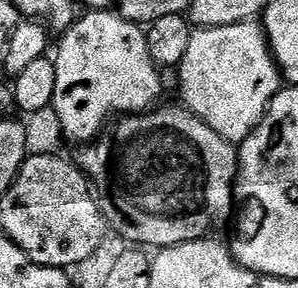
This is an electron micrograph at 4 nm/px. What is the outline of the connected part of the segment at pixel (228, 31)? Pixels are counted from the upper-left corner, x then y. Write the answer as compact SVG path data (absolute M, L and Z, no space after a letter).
M256 20L193 29L178 73L183 105L233 144L245 142L256 131L272 98L282 89L280 67L272 56L263 25Z

